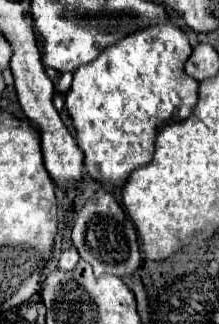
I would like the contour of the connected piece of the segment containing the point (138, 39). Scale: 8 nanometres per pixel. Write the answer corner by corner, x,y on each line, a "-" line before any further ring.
166,16
162,22
158,22
158,24
154,24
154,26
148,26
148,28
142,28
142,30
136,30
136,32
124,36
122,40
114,42
112,48
104,48
104,52
100,52
100,56
98,56
96,60
92,60
90,64
80,66
80,68
74,72
72,88
70,88
68,94
66,94
66,108
68,108
70,118
72,118
72,124
74,124
74,128
76,128
76,142
78,142
78,146
80,146
80,150
84,152
84,166
86,166
86,170
88,170
88,174
90,174
92,178
96,178
96,180
100,180
100,182
104,182
104,184
116,184
116,186
118,186
118,184
124,184
126,178
130,176
130,172
132,172
134,168
146,164
146,162
152,158
154,140
156,140
156,134
160,132
160,128
166,126
166,124
170,124
170,122
180,122
180,120
184,120
184,118
190,116
190,112
194,110
196,100
198,100
198,82
192,80
192,78
184,72
184,62
188,60
190,52
192,52
192,46
190,46
190,42
188,42
186,32
184,32
178,24
174,24
170,16

